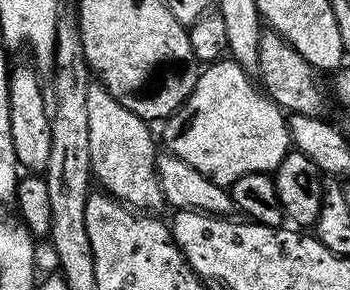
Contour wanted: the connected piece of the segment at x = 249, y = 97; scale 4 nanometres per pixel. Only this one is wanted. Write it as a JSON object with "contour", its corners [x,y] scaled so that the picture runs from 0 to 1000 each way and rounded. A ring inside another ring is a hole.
{"contour":[[[660,193],[591,217],[574,238],[554,317],[466,434],[477,528],[531,552],[543,579],[566,579],[577,607],[643,648],[660,645],[680,607],[789,590],[834,503],[814,383],[749,317],[723,259]]]}

